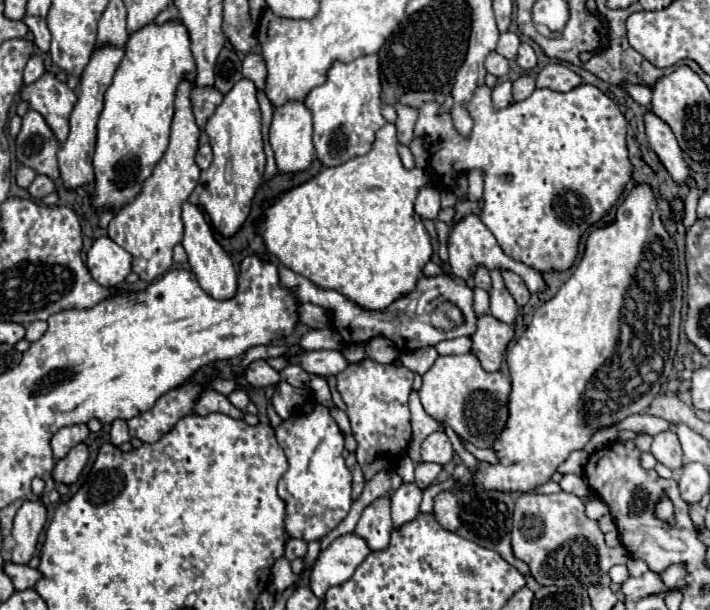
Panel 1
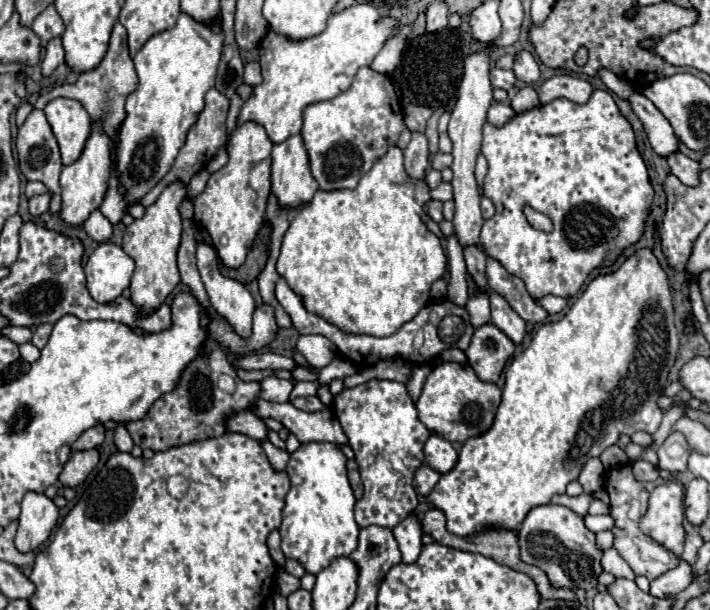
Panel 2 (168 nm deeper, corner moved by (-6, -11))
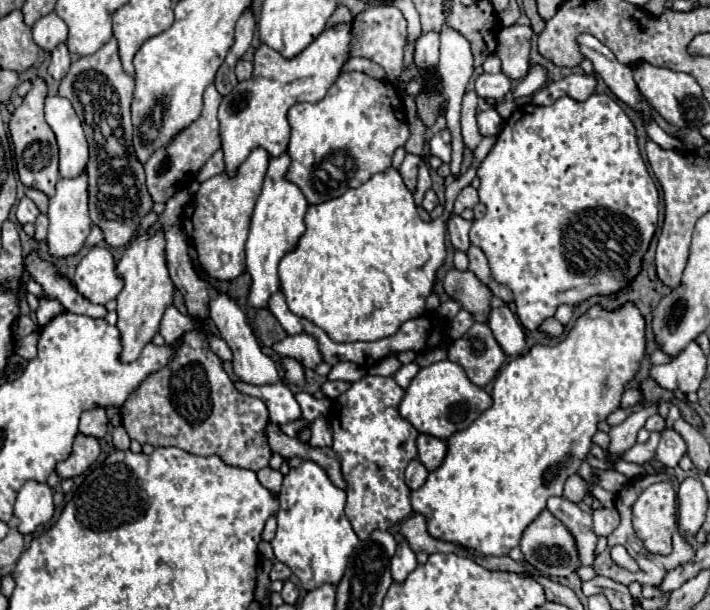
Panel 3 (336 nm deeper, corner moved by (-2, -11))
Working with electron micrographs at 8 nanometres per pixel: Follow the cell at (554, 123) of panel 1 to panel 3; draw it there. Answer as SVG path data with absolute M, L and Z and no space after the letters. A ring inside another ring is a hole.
M592 94L588 100L578 102L568 96L558 98L550 106L536 106L536 104L524 104L518 106L512 116L506 120L500 136L496 138L496 144L492 146L490 154L484 158L484 162L478 168L478 178L480 178L480 202L486 206L486 214L482 220L476 220L470 230L470 242L478 246L486 258L488 266L492 272L492 278L498 284L504 284L512 290L514 294L514 304L516 304L516 314L522 322L522 326L530 332L538 330L538 326L556 314L556 308L560 304L570 304L578 306L586 302L592 296L612 296L618 294L622 288L626 288L642 270L642 258L648 252L648 246L652 242L652 236L658 226L658 190L654 180L648 174L648 168L640 156L638 144L636 144L636 134L630 118L626 112L606 94Z

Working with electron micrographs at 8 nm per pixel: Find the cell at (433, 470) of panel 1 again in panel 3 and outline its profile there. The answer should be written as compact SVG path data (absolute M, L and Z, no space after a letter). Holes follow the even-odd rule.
M412 460L408 464L408 468L406 468L406 484L410 486L410 490L420 488L424 484L426 476L428 476L428 470L424 468L424 464L420 460Z

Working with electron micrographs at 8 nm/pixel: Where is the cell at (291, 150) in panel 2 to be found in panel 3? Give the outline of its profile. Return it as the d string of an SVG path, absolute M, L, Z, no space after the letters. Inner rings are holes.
M282 154L280 158L270 160L264 188L252 214L250 236L246 242L246 266L248 266L246 270L252 276L248 306L252 308L266 308L270 296L280 292L278 264L288 252L292 252L292 248L296 248L300 236L304 234L304 214L308 210L308 204L300 188L284 178L288 166L290 166L288 154Z

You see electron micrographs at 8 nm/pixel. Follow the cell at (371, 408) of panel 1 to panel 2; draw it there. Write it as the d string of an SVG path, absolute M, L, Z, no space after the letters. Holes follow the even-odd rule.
M368 380L354 388L344 388L334 402L334 414L356 454L364 496L356 502L356 524L360 528L378 524L394 528L416 506L418 496L412 486L416 468L422 466L422 448L430 430L418 420L416 406L402 382Z

